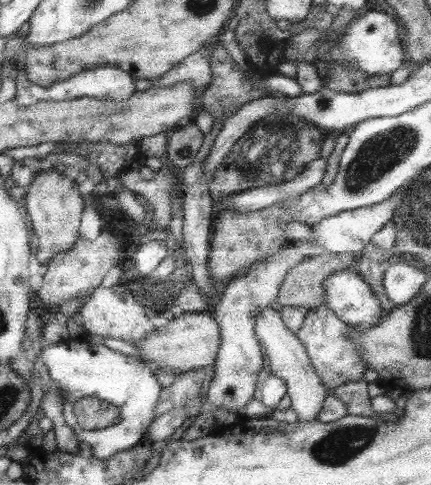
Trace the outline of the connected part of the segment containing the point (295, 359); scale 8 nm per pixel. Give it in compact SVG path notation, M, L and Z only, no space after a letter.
M267 307L261 308L255 316L253 316L255 337L262 349L265 358L265 373L275 375L285 383L285 396L289 396L291 400L291 410L297 416L297 422L317 421L317 412L321 410L323 398L327 396L327 389L321 385L317 378L317 373L311 368L311 363L307 358L305 349L299 339L285 327L285 323L281 320L277 311Z

